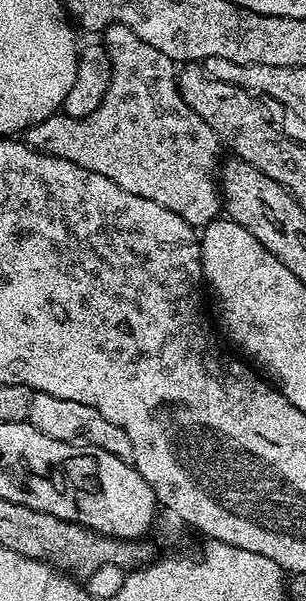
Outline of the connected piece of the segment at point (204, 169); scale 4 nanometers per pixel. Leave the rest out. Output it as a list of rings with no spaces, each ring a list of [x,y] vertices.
[[[112,24],[111,27],[107,28],[102,33],[101,43],[107,49],[111,59],[111,81],[109,82],[109,90],[105,90],[105,98],[101,102],[101,106],[97,106],[97,110],[93,110],[93,114],[89,114],[83,120],[71,120],[68,116],[62,114],[51,116],[45,122],[35,124],[27,129],[25,143],[30,148],[38,148],[41,152],[49,153],[50,156],[60,156],[77,166],[85,166],[85,170],[93,170],[93,174],[105,174],[105,178],[109,178],[109,182],[117,182],[117,186],[121,186],[121,190],[129,190],[129,194],[149,198],[149,202],[157,202],[157,206],[165,206],[165,210],[173,210],[173,214],[177,214],[192,228],[202,229],[204,225],[216,219],[221,212],[221,188],[217,183],[217,173],[221,168],[221,159],[219,160],[221,141],[219,135],[211,129],[209,122],[205,122],[201,118],[201,114],[197,114],[197,110],[193,110],[185,102],[185,98],[179,89],[176,61],[169,59],[161,50],[157,50],[157,46],[149,46],[149,42],[142,40],[135,31],[123,24]]]

